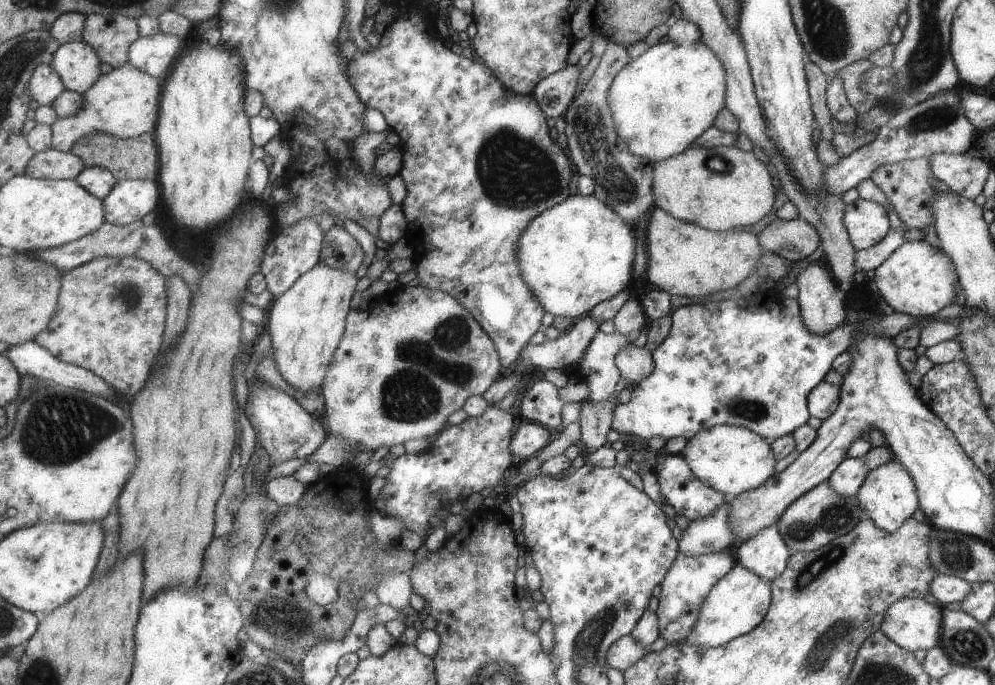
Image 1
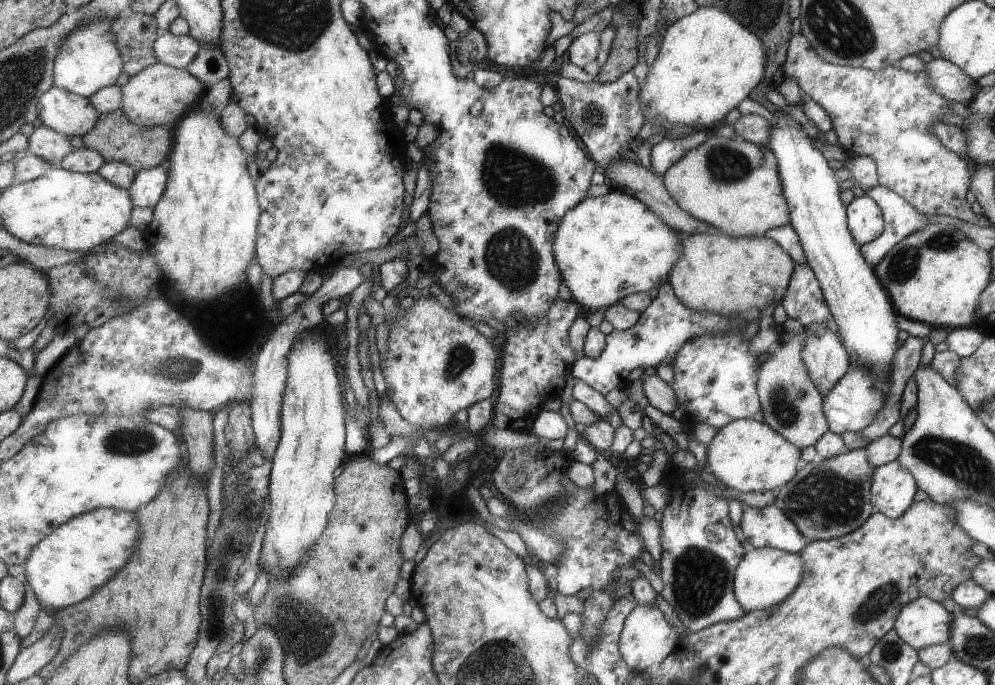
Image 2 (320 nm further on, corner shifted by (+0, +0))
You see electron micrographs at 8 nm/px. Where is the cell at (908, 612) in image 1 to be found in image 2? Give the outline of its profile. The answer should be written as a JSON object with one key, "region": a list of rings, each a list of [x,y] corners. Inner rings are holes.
{"region":[[[917,597],[900,610],[895,629],[909,646],[919,652],[926,646],[939,645],[949,638],[951,614],[939,601]]]}

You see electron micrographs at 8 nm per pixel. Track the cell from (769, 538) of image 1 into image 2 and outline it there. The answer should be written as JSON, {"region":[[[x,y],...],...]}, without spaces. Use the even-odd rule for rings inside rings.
{"region":[[[774,504],[764,507],[738,508],[738,521],[741,525],[742,540],[746,542],[747,549],[774,548],[788,553],[799,553],[807,544],[806,538],[798,532],[797,527]]]}

